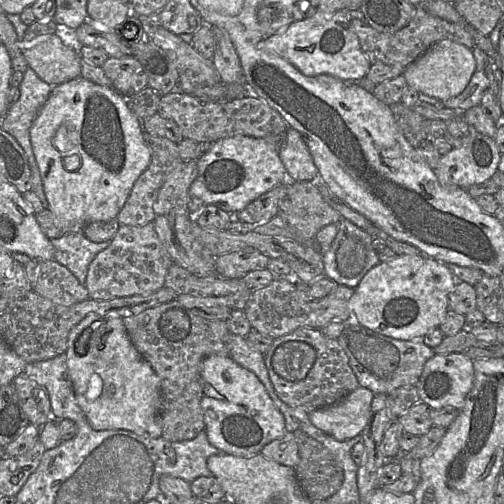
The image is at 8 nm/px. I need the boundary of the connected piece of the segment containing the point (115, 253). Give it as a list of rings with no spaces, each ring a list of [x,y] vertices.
[[[153,223],[144,226],[120,225],[110,245],[90,263],[85,287],[91,300],[151,294],[164,287],[165,276],[173,264],[155,232]]]

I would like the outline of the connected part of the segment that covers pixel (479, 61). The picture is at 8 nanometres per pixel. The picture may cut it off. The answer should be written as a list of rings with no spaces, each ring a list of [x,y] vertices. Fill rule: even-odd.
[[[471,49],[476,60],[476,69],[467,87],[459,95],[449,99],[438,99],[425,94],[419,94],[419,101],[426,102],[437,108],[453,108],[466,111],[473,106],[480,105],[485,91],[489,89],[489,79],[485,73],[487,55],[481,49]]]

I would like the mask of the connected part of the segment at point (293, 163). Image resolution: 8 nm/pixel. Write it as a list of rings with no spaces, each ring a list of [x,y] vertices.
[[[294,128],[285,133],[279,157],[291,182],[311,181],[319,174],[302,134]]]

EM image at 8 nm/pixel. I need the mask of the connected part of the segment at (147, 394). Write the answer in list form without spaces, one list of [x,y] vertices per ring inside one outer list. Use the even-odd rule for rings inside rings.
[[[88,314],[69,332],[65,354],[77,403],[86,415],[92,429],[123,429],[151,438],[161,436],[159,378],[131,342],[122,317]]]

